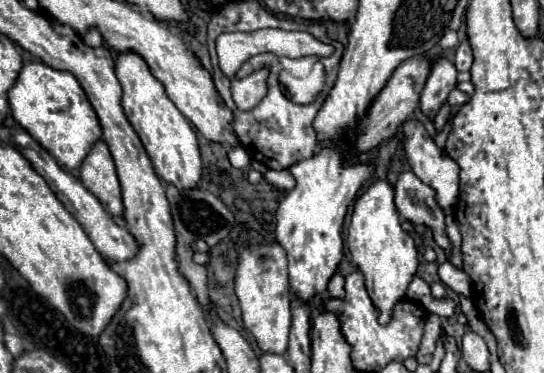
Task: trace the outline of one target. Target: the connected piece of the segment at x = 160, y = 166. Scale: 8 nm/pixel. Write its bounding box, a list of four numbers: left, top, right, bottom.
[116,53,202,189]

